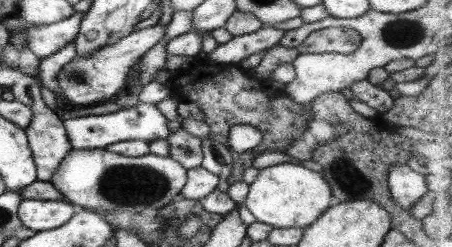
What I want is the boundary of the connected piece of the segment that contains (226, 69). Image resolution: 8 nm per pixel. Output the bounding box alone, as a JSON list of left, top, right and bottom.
[171,57,311,185]

